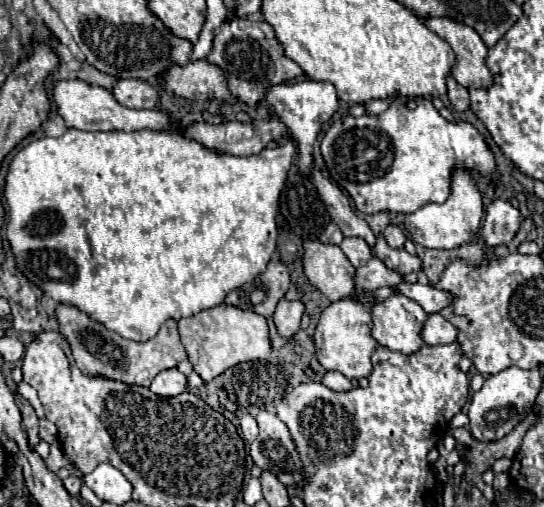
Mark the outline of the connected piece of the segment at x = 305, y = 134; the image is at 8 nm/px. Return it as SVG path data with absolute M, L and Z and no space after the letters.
M314 80L296 82L292 86L280 84L280 86L272 86L268 90L266 102L280 116L280 120L284 120L290 134L298 142L298 148L300 148L298 150L298 172L300 172L300 176L308 178L312 174L312 146L316 142L316 136L318 136L322 124L326 124L332 118L332 114L338 110L336 88L330 82L314 82Z

